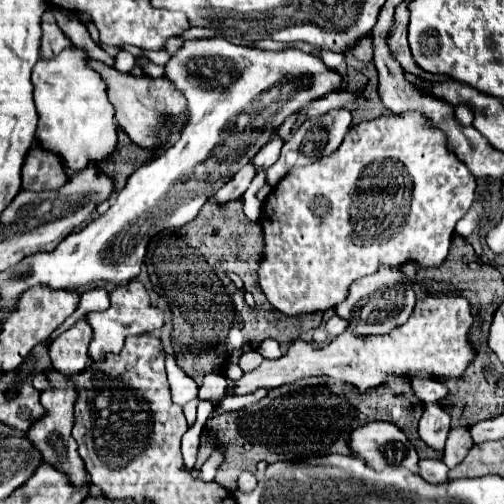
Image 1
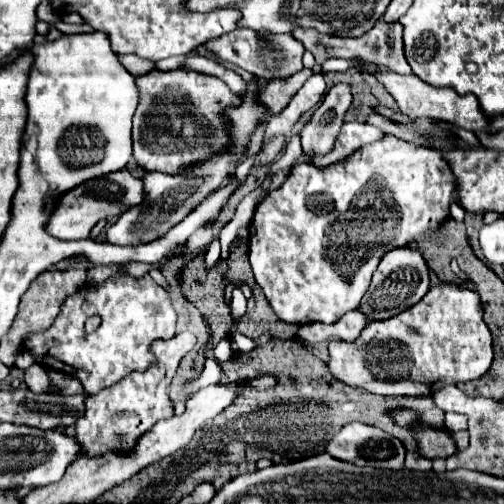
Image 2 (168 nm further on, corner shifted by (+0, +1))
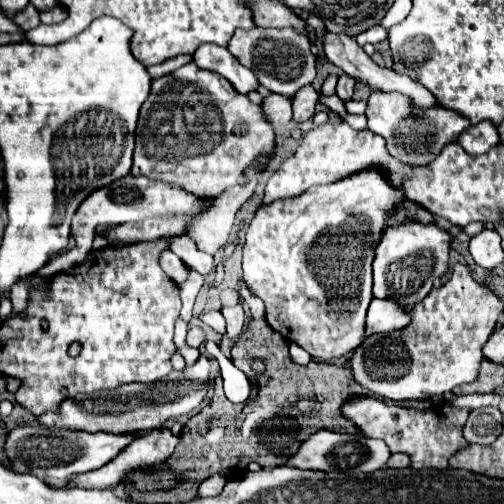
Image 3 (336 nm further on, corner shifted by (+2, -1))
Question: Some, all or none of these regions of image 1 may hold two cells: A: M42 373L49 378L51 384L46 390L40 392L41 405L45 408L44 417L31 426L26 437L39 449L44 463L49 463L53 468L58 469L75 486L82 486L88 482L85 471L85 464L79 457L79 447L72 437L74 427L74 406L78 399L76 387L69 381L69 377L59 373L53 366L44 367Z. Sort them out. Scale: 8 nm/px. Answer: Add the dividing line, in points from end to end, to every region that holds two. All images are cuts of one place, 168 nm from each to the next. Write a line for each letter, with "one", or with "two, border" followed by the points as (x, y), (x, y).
A: one

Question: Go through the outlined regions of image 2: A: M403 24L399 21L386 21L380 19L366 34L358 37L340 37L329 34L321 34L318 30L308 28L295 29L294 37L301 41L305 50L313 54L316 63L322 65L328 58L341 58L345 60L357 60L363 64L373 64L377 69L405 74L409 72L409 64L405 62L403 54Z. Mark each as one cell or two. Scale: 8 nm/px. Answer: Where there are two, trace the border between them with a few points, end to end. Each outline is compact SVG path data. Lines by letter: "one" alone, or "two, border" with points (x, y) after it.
A: one

